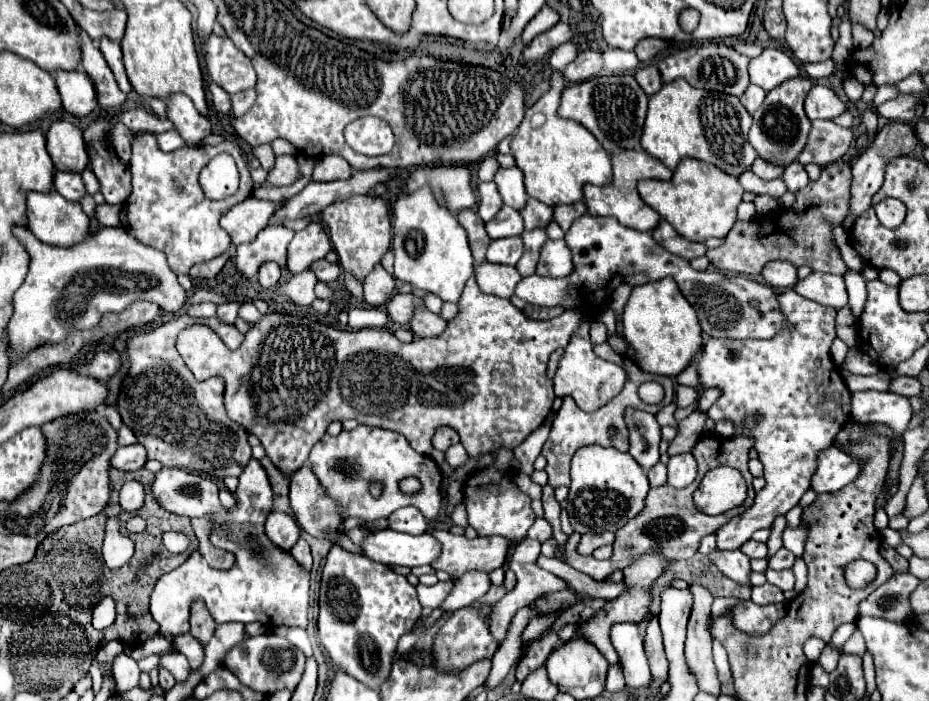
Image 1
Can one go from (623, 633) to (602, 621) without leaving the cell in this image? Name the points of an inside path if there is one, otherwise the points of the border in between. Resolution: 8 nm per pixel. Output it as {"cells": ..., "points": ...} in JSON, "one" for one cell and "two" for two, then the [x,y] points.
{"cells":"two","points":[[620,664],[619,653],[615,650],[610,639],[611,626],[616,623],[638,625]]}

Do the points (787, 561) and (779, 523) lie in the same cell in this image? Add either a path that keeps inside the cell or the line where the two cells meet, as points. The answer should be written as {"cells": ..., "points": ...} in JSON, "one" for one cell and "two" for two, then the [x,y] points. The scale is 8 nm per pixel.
{"cells":"two","points":[[768,561],[783,547]]}

